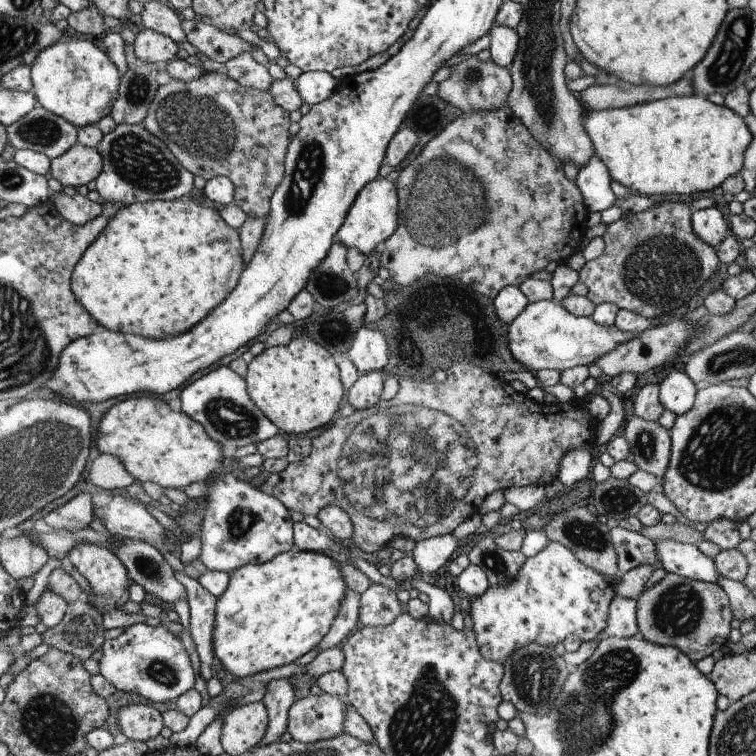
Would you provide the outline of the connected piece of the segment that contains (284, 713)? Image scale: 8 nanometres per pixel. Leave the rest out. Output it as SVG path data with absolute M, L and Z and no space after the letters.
M288 677L272 679L265 684L264 689L265 695L262 701L269 707L269 726L260 744L267 745L279 740L280 735L287 730L289 710L296 702L296 698Z

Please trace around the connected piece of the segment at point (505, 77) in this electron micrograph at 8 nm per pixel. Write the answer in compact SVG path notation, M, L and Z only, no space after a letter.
M477 55L454 66L450 78L439 84L437 95L464 113L489 111L507 104L513 80L509 69L498 66L494 61L481 61Z

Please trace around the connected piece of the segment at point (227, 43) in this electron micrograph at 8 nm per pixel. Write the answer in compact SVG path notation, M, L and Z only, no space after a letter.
M181 19L181 25L187 41L194 45L202 54L216 62L228 62L242 53L251 53L257 46L232 34L219 29L207 20Z

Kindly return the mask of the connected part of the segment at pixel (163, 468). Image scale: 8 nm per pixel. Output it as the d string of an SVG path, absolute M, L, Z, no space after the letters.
M140 397L118 402L100 419L96 444L101 453L117 456L125 469L140 483L150 481L164 488L185 489L195 482L206 482L222 466L222 450L218 442L209 437L205 427L183 412L172 412L172 407L158 398Z

